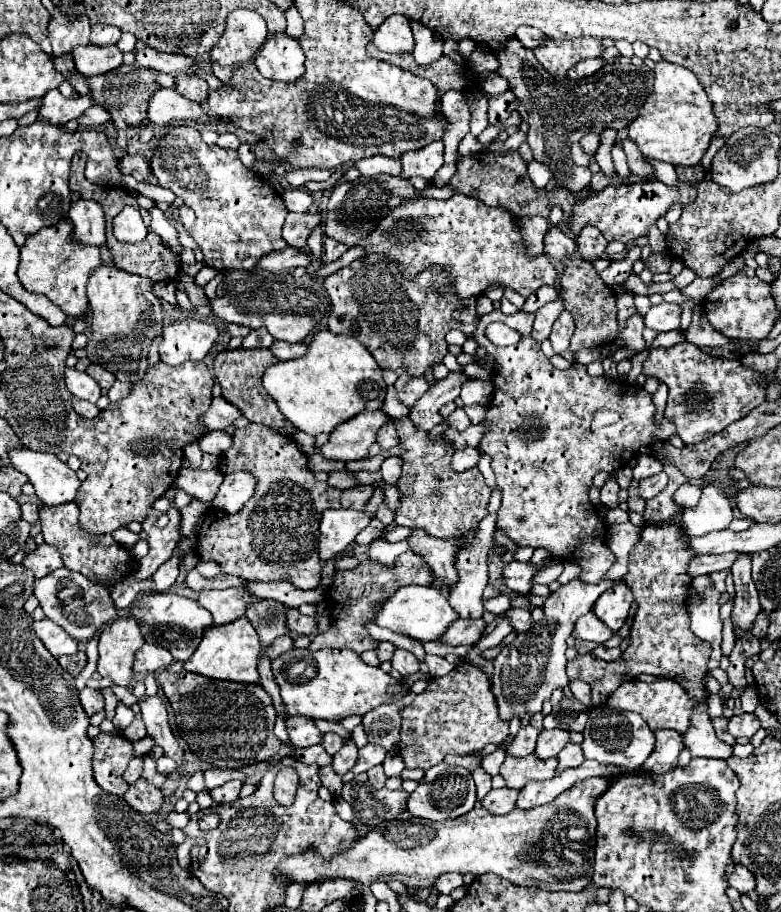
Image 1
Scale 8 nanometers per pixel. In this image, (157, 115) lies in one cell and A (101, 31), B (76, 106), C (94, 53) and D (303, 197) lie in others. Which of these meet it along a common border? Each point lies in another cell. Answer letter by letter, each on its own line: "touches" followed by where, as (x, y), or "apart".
A: apart
B: apart
C: apart
D: apart

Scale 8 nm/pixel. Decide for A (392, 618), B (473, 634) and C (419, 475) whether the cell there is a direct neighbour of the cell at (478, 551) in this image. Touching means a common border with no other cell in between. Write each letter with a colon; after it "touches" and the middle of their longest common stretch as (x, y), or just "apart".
A: touches (452, 606)
B: touches (470, 617)
C: touches (482, 520)

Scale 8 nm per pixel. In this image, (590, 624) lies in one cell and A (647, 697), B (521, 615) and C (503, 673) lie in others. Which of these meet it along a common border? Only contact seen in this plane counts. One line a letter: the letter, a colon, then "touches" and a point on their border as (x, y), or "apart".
A: apart
B: apart
C: touches (577, 621)

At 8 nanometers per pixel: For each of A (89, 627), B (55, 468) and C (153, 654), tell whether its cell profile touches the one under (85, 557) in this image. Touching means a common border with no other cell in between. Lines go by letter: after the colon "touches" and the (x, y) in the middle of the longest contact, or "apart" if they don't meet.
A: touches (85, 576)
B: touches (58, 504)
C: apart

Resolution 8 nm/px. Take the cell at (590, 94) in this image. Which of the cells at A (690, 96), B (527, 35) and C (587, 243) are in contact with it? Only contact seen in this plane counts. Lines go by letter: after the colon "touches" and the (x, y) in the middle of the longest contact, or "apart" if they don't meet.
A: touches (645, 99)
B: touches (522, 44)
C: apart

